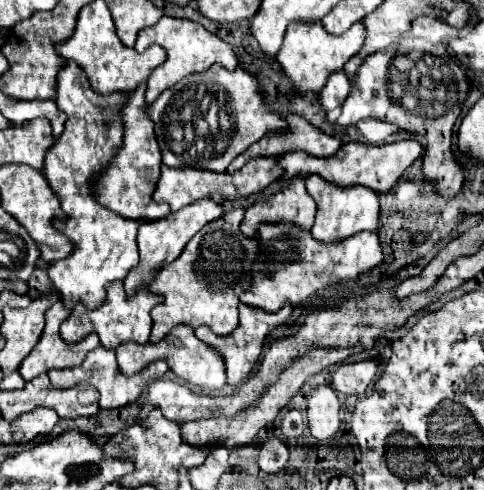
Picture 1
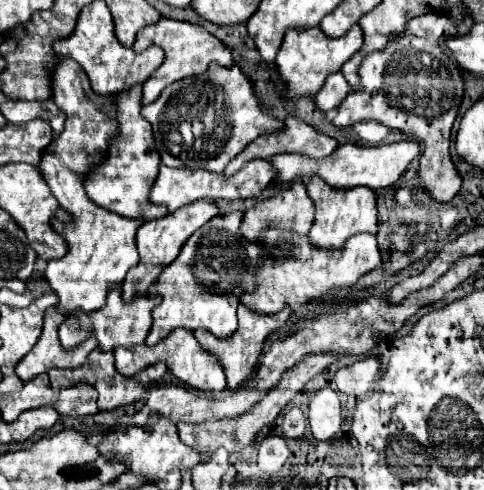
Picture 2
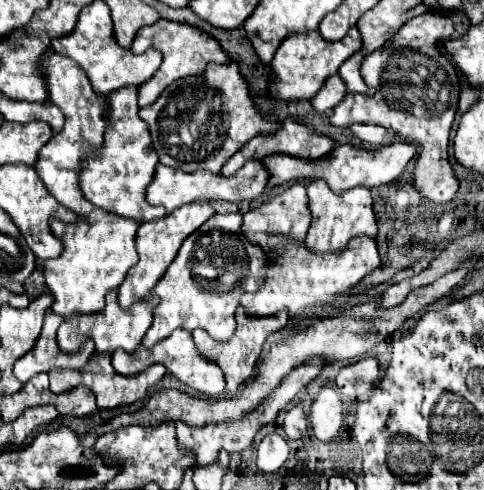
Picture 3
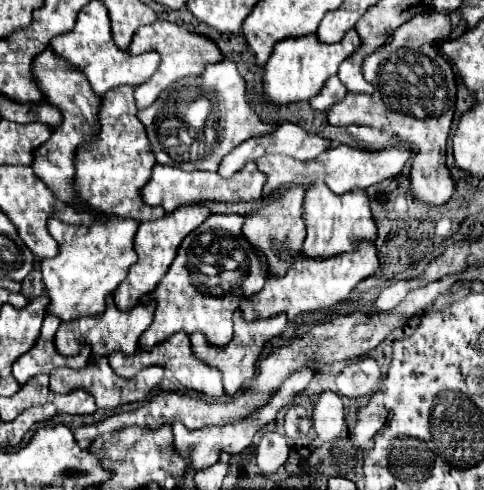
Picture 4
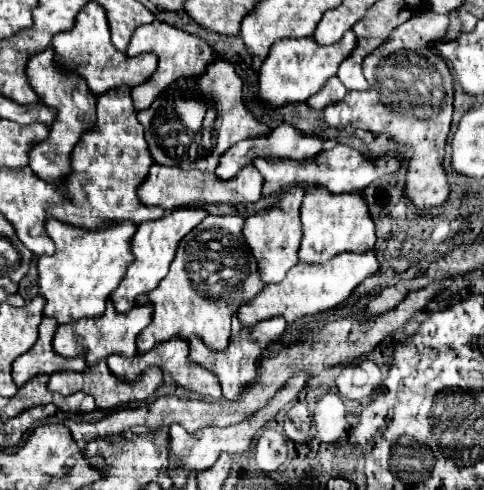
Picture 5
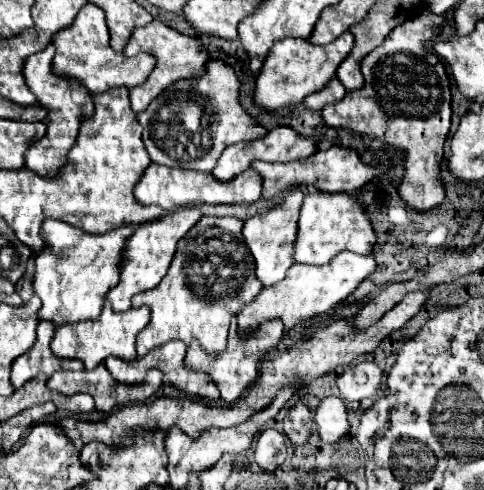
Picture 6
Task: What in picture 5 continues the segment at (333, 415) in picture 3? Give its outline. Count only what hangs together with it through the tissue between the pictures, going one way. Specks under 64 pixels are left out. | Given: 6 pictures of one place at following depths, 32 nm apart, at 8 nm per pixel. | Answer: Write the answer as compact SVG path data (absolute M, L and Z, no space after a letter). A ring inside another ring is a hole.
M326 394L318 400L316 406L320 406L320 416L318 412L314 412L314 426L318 430L318 438L328 444L338 442L348 432L342 400L336 394Z

